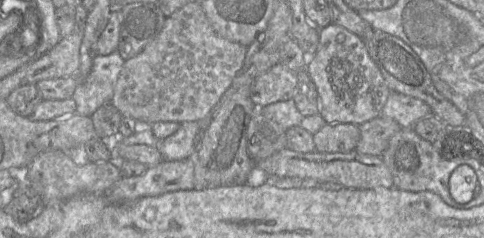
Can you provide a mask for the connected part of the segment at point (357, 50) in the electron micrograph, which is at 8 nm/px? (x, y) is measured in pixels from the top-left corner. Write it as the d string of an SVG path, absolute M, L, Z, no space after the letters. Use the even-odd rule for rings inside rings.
M334 23L319 29L318 48L315 54L308 58L305 70L317 89L319 114L327 124L342 123L360 126L381 115L391 94L379 68L371 59L363 38Z

